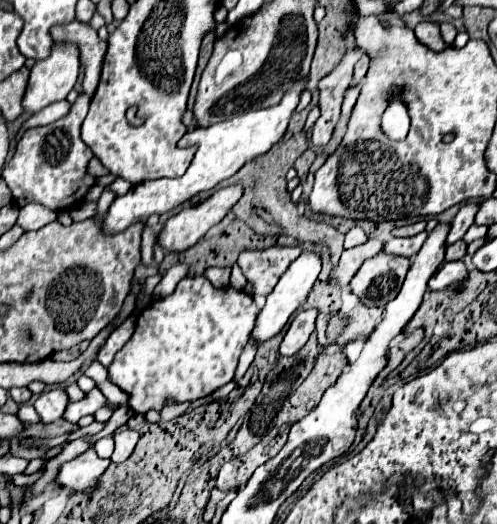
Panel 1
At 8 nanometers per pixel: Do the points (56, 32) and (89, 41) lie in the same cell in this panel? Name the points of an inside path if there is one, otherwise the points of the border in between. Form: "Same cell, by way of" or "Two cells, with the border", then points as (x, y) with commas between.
Same cell, by way of (73, 37)

